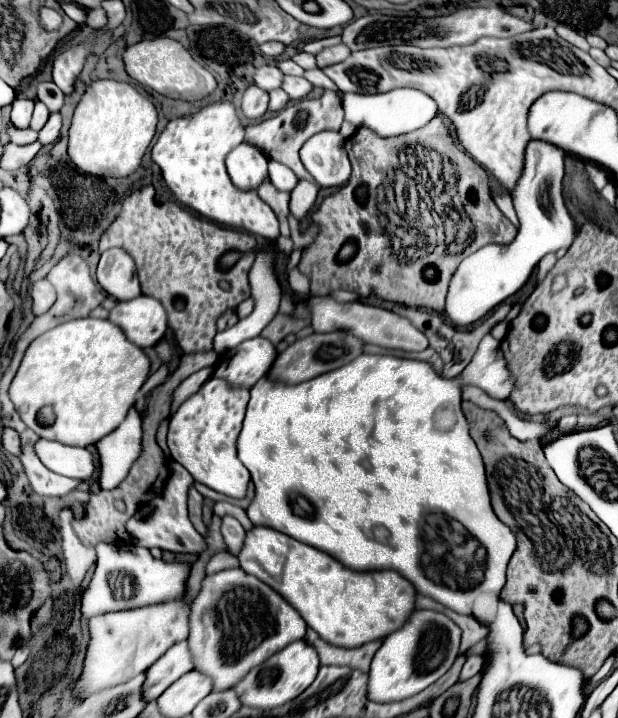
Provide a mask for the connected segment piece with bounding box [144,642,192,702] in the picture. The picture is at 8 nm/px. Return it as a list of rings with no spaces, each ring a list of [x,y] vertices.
[[[186,642],[174,644],[152,668],[146,670],[144,680],[144,698],[148,702],[156,700],[174,680],[178,680],[182,674],[192,670],[192,660]]]

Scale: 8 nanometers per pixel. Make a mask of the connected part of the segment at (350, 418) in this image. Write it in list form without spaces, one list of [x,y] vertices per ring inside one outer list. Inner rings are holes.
[[[360,354],[356,360],[352,360],[352,364],[344,366],[344,368],[338,368],[338,370],[332,370],[332,372],[326,372],[326,374],[322,374],[318,378],[312,378],[308,382],[302,382],[298,386],[286,386],[286,384],[280,384],[280,382],[270,382],[268,376],[264,376],[250,390],[250,402],[248,402],[246,418],[243,420],[242,432],[238,436],[238,458],[252,472],[252,482],[256,486],[256,496],[254,496],[252,504],[248,506],[248,510],[246,510],[250,522],[274,528],[274,530],[284,532],[284,534],[288,534],[288,536],[292,536],[292,538],[308,544],[308,546],[324,550],[326,554],[338,558],[338,562],[342,562],[346,568],[352,568],[352,570],[396,570],[398,574],[402,574],[406,580],[410,580],[414,584],[414,588],[416,588],[418,594],[430,596],[432,600],[444,604],[446,608],[450,608],[450,610],[454,610],[458,614],[474,612],[474,602],[476,602],[476,598],[480,594],[492,592],[492,594],[498,596],[500,590],[504,588],[504,582],[506,582],[506,564],[508,564],[508,560],[510,560],[510,556],[512,556],[512,552],[516,548],[516,538],[512,536],[510,528],[504,526],[504,524],[500,524],[500,520],[492,512],[490,496],[488,496],[488,486],[486,486],[484,464],[482,464],[482,458],[480,458],[480,452],[478,452],[474,440],[468,434],[468,422],[466,422],[466,418],[462,416],[462,410],[460,410],[460,394],[462,394],[462,388],[468,386],[468,384],[470,386],[478,386],[478,388],[482,388],[486,392],[498,392],[498,400],[506,400],[508,394],[512,392],[512,384],[514,382],[512,382],[512,376],[510,376],[510,372],[506,368],[504,356],[474,358],[456,380],[442,378],[440,374],[434,372],[434,368],[428,362],[408,360],[408,358],[396,358],[396,356],[376,356],[376,354]],[[450,404],[452,404],[452,410],[456,414],[456,424],[450,430],[444,430],[444,432],[434,430],[434,412],[438,408],[446,408]],[[430,510],[438,510],[442,514],[438,514],[438,516],[432,518]],[[418,522],[422,526],[424,552],[422,552],[422,544],[420,544]],[[432,580],[442,582],[442,584],[436,584]]]

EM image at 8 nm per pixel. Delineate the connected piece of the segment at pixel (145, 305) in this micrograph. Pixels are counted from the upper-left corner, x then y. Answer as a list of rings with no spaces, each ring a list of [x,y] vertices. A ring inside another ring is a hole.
[[[144,294],[126,302],[118,302],[110,310],[108,320],[122,328],[126,338],[140,348],[154,346],[168,328],[162,304]]]

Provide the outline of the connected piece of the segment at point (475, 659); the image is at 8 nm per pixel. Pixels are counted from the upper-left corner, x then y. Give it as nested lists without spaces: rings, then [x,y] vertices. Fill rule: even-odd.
[[[468,656],[466,664],[464,664],[464,668],[462,668],[460,680],[464,682],[464,680],[476,676],[476,674],[482,670],[482,666],[484,666],[484,658],[482,658],[482,656]]]

